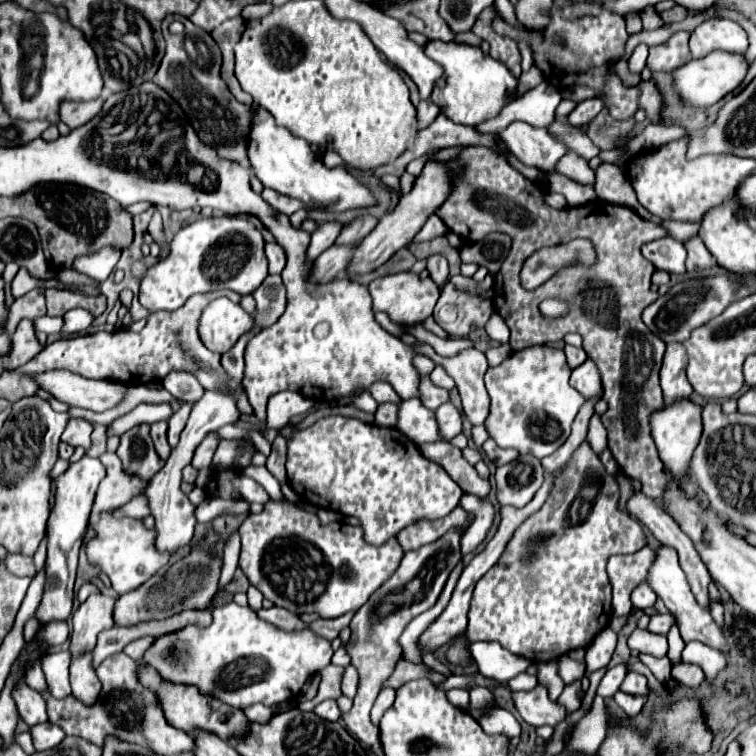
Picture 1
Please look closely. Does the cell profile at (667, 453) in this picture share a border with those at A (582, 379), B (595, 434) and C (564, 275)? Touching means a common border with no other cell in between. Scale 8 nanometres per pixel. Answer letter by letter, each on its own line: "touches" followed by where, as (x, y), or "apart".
A: apart
B: apart
C: touches (653, 438)

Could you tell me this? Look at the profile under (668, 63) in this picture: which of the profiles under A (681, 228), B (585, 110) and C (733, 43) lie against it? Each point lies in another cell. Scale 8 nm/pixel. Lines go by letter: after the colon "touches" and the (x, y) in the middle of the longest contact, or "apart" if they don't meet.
A: apart
B: apart
C: touches (688, 45)

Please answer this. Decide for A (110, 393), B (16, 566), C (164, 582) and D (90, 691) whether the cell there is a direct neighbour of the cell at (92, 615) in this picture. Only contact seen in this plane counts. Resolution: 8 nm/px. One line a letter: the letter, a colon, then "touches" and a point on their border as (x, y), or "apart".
A: apart
B: apart
C: touches (112, 612)
D: touches (81, 655)

